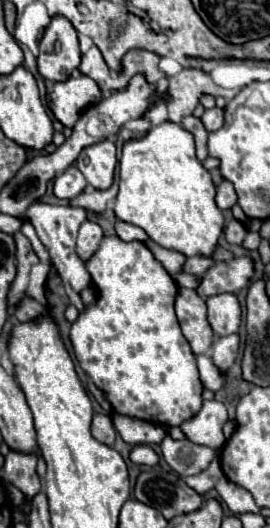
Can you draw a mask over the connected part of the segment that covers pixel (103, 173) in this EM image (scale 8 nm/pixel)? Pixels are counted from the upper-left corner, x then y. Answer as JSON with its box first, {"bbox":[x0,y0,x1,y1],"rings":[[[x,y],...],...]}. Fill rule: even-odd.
{"bbox":[77,140,117,190],"rings":[[[103,140],[93,146],[87,146],[77,158],[77,168],[93,188],[107,190],[113,184],[117,168],[115,144],[111,140]]]}

